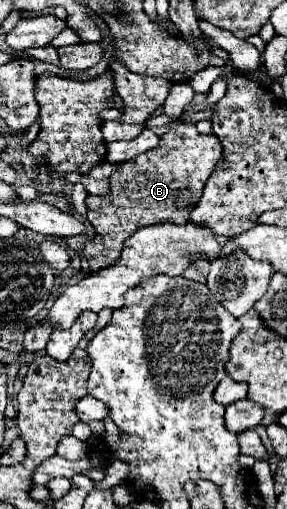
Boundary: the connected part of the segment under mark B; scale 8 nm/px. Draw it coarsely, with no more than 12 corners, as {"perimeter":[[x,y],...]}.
{"perimeter":[[175,123],[87,197],[91,271],[141,227],[187,223],[221,157]]}

